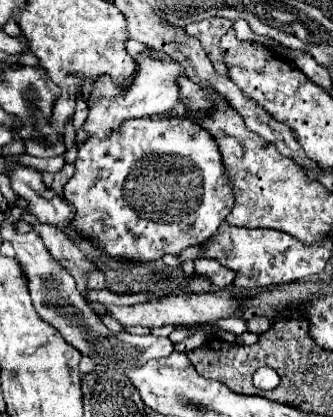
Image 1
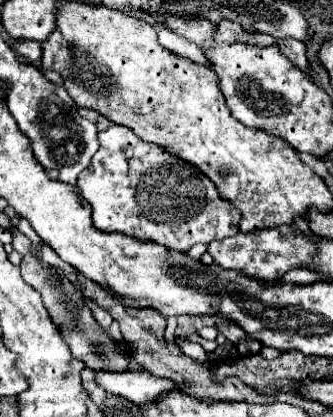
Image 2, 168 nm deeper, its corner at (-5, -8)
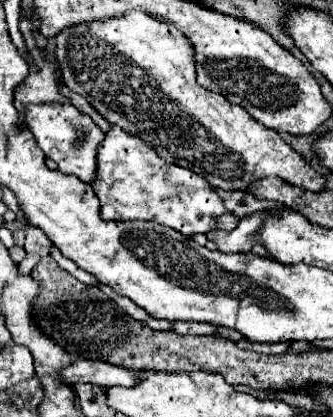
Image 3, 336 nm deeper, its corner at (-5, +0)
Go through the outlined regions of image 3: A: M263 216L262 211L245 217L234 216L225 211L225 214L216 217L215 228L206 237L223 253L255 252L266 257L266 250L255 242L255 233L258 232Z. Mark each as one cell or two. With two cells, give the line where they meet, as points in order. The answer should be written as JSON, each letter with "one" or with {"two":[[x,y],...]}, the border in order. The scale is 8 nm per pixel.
{"A":{"two":[[241,217],[236,226],[228,232],[215,228]]}}

